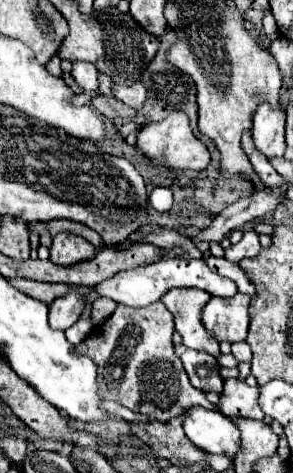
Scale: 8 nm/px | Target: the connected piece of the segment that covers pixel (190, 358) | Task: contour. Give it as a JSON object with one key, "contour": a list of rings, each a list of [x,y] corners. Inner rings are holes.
{"contour":[[[178,344],[174,346],[176,354],[180,356],[184,368],[186,368],[186,374],[192,382],[194,388],[202,390],[202,392],[222,392],[222,384],[224,380],[220,378],[218,370],[218,360],[202,350],[192,350],[192,348],[186,348],[184,344]]]}

